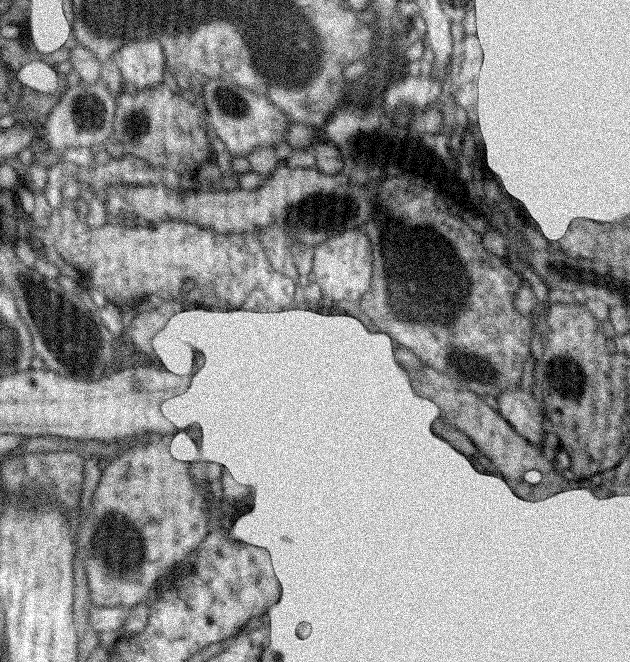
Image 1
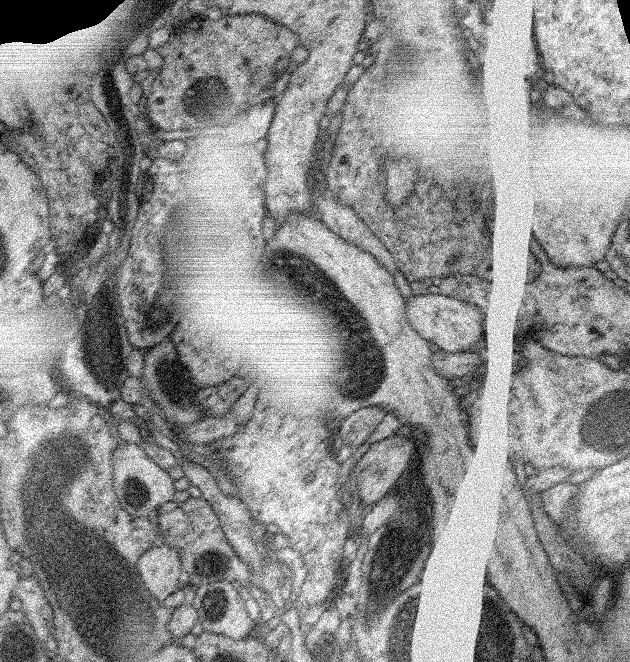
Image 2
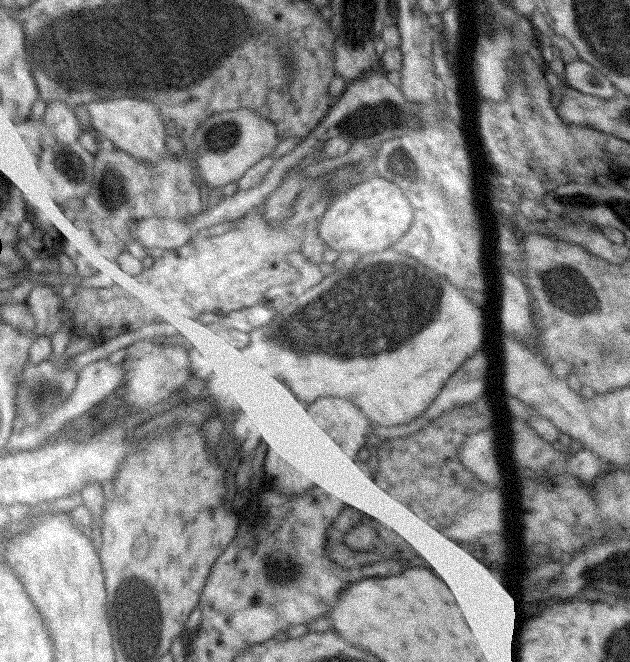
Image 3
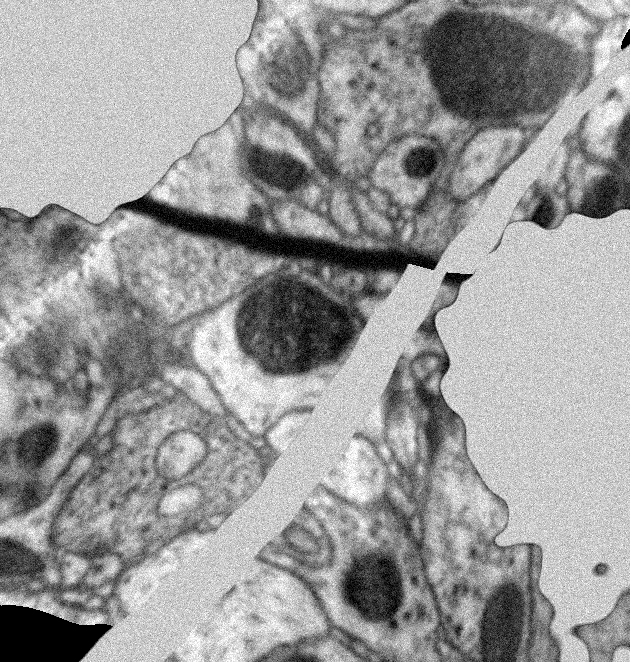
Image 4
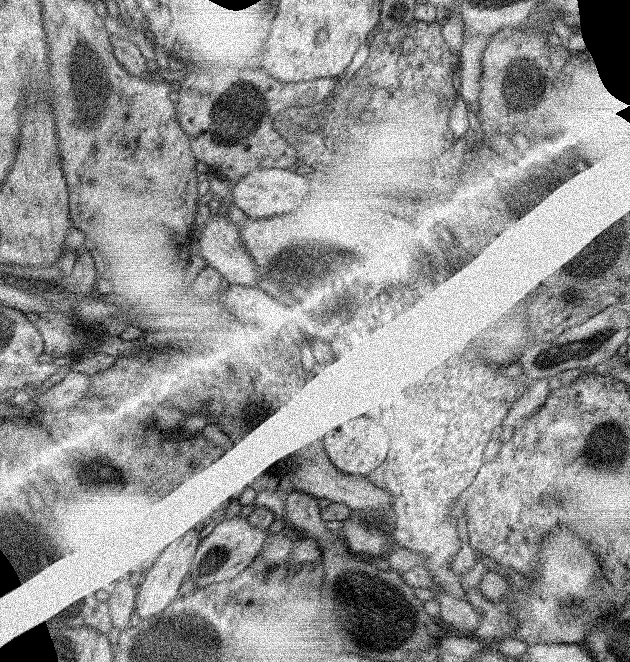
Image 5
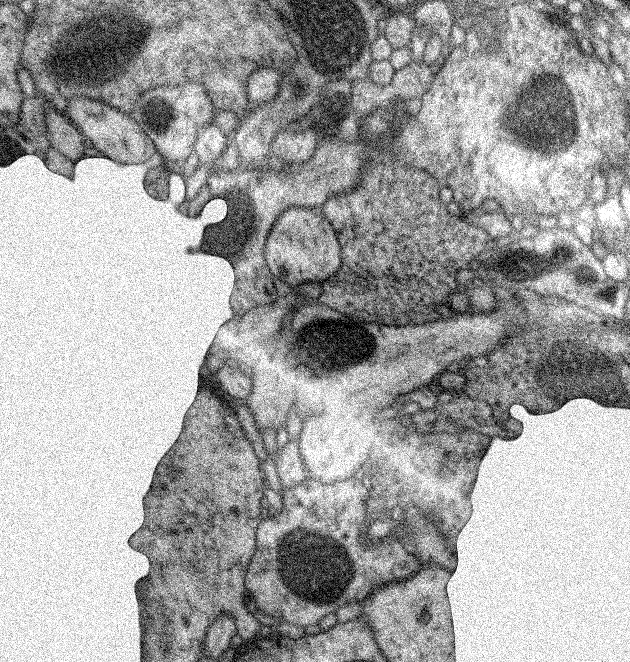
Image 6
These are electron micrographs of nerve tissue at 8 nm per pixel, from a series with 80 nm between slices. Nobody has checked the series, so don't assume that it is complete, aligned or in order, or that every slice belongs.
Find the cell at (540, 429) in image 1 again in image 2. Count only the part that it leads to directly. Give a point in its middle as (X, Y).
(252, 124)

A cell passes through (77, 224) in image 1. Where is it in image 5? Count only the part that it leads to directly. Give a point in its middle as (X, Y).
(266, 400)

